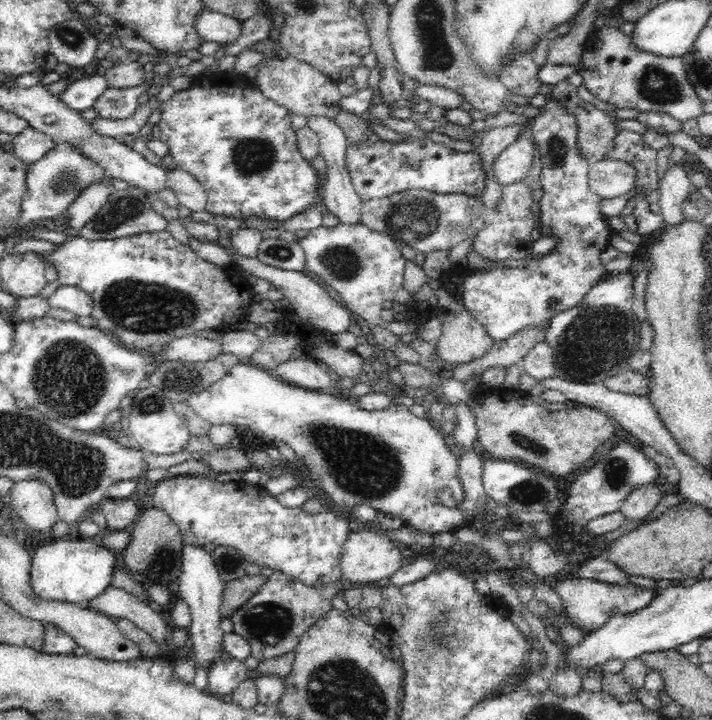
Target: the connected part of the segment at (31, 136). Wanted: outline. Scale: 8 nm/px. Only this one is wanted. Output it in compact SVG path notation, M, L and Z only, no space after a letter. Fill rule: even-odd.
M30 127L20 134L14 135L9 149L24 164L30 165L44 159L54 148L54 142L47 134Z

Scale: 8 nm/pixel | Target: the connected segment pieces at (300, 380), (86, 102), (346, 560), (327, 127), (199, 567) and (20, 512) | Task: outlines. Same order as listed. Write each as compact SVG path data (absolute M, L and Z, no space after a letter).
M313 359L288 360L270 371L272 377L276 377L282 383L312 391L322 391L322 388L334 386L326 369Z
M101 70L80 78L66 87L58 94L58 97L66 103L66 106L75 111L83 111L94 104L96 98L102 96L102 92L108 88L108 81Z
M364 524L357 532L352 532L346 538L342 546L342 556L340 556L340 569L344 573L344 578L350 580L355 586L377 584L382 578L390 578L403 564L403 548L397 546L386 534L370 529L373 525Z
M312 116L308 118L307 128L310 128L319 136L319 154L323 156L326 163L326 182L322 187L322 201L329 212L340 219L342 224L360 224L360 206L363 201L354 190L351 176L346 168L347 142L344 131L338 126L335 120L329 120L327 116Z
M183 542L182 544L182 572L178 578L179 592L185 604L192 613L192 622L187 628L193 642L192 654L199 668L208 670L219 658L222 650L222 636L225 632L220 628L220 606L223 596L224 582L212 561L210 550Z
M26 479L15 482L9 490L10 508L32 530L51 530L59 520L52 489L44 481Z

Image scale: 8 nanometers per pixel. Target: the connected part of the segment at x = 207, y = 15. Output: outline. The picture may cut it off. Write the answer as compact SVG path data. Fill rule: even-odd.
M204 10L194 18L194 29L205 41L219 44L234 42L242 36L242 27L236 19L211 10Z

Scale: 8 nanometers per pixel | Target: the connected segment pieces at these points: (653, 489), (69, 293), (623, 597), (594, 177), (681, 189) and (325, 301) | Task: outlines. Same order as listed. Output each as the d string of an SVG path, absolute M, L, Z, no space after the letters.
M645 484L637 486L623 502L620 512L623 518L630 520L642 520L656 508L658 501L665 493L663 486Z
M60 285L48 298L54 308L62 308L78 316L95 315L93 300L87 292L78 287Z
M580 578L558 581L555 584L555 591L566 608L566 617L564 618L568 620L567 624L580 628L583 632L591 632L602 628L614 616L614 611L621 615L640 611L642 608L649 606L657 596L656 590L641 588L633 583L616 585Z
M608 158L593 161L587 173L590 190L602 199L622 196L636 184L636 168L628 161Z
M678 165L676 167L668 167L660 180L659 205L661 217L664 224L678 226L680 222L686 220L683 215L683 205L688 200L688 187L691 185L689 181L689 172L686 167Z
M231 252L234 267L239 266L258 278L264 278L271 288L276 288L284 294L290 302L290 307L300 318L300 321L322 331L334 335L348 331L359 331L358 321L352 313L342 304L334 301L328 292L316 283L309 275L302 272L284 270L283 268L262 263L258 257L245 257L240 253Z

